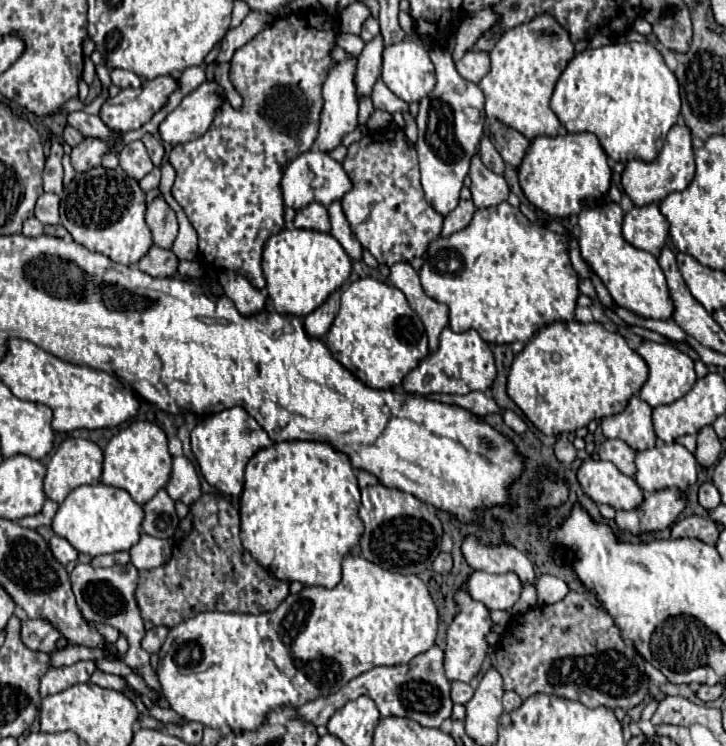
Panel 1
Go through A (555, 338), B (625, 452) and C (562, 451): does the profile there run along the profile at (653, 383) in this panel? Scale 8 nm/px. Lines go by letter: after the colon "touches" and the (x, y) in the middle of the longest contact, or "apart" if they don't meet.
A: touches (647, 368)
B: apart
C: apart

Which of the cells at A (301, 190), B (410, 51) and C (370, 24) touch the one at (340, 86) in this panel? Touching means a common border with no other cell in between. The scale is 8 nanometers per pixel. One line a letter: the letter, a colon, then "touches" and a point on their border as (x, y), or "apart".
A: touches (321, 150)
B: apart
C: apart

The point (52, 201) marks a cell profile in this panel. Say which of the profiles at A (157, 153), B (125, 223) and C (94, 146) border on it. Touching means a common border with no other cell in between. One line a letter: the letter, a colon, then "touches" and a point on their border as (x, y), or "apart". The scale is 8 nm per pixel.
A: apart
B: touches (59, 208)
C: apart

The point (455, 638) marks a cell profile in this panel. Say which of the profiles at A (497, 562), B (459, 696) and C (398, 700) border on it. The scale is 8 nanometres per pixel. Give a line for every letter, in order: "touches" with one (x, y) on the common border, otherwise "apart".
A: apart
B: touches (462, 681)
C: touches (443, 667)

